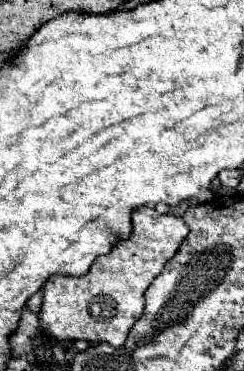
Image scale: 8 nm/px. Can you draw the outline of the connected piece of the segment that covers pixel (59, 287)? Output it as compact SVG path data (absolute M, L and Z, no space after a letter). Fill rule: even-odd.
M140 206L132 212L132 226L132 236L116 244L110 254L98 256L84 276L72 278L58 274L44 284L40 324L60 344L88 340L108 342L120 348L134 322L142 316L144 292L190 232L182 216L158 214L148 206Z

